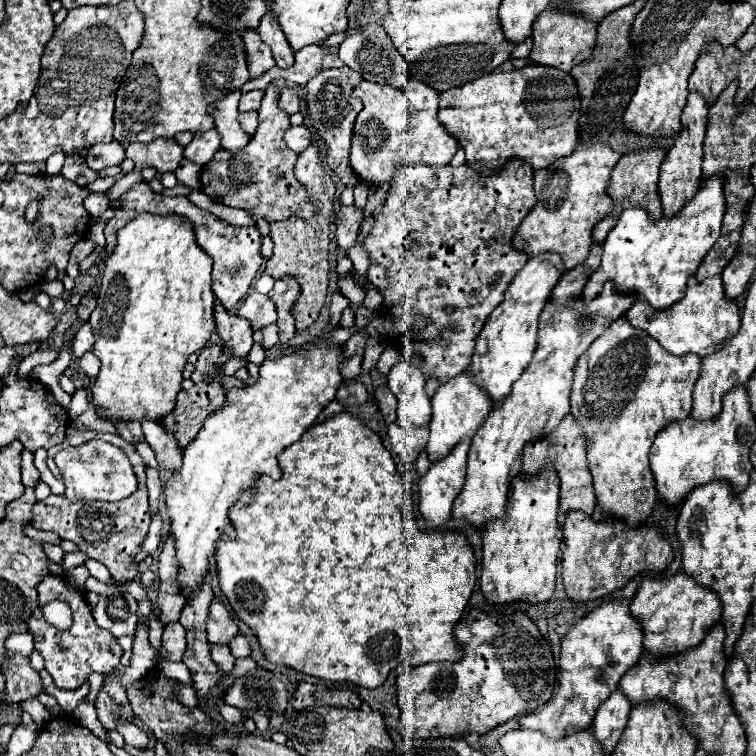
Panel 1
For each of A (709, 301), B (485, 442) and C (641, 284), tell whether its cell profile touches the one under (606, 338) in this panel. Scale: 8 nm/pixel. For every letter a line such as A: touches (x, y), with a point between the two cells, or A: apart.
A: touches (659, 342)
B: touches (581, 355)
C: apart

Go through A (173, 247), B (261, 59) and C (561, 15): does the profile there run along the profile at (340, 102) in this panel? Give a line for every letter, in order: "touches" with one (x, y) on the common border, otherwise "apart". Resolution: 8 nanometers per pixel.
A: apart
B: apart
C: apart

